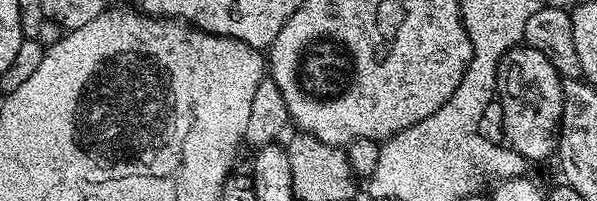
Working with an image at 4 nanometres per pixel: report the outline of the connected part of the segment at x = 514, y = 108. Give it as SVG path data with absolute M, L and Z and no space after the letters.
M521 43L502 55L496 72L496 92L500 121L504 124L503 140L515 156L531 163L544 161L557 152L563 90L559 71L537 49Z

